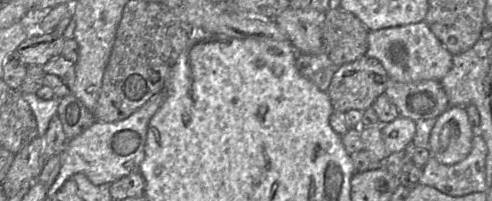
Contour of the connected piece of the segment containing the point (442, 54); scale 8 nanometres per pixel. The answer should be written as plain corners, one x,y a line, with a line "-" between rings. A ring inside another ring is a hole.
423,21
369,31
365,55
377,59
385,68
389,79
402,83
441,81
451,69
453,57

